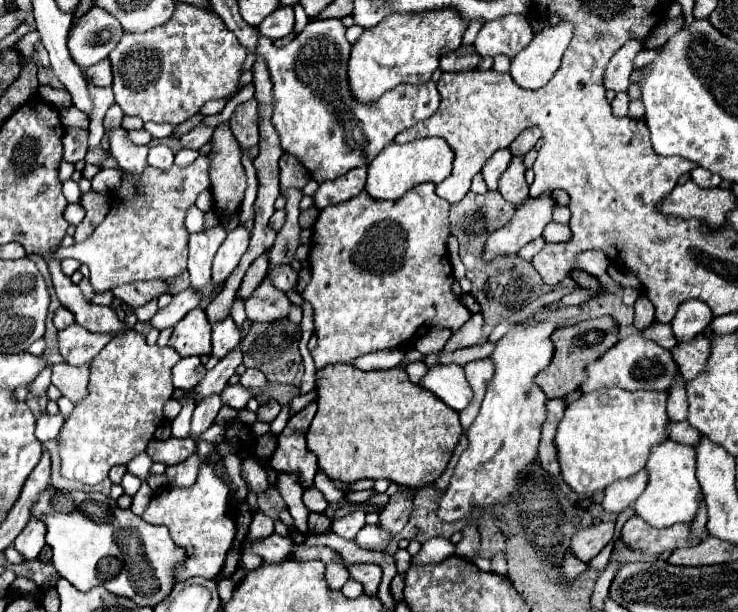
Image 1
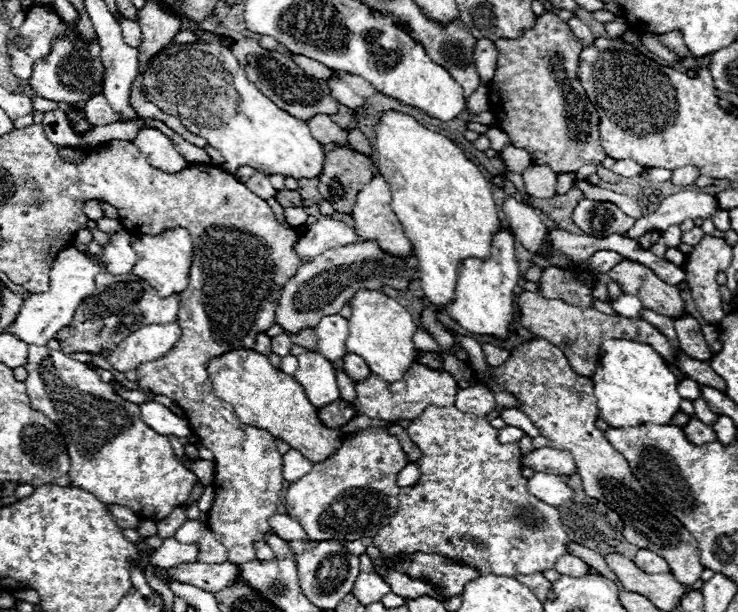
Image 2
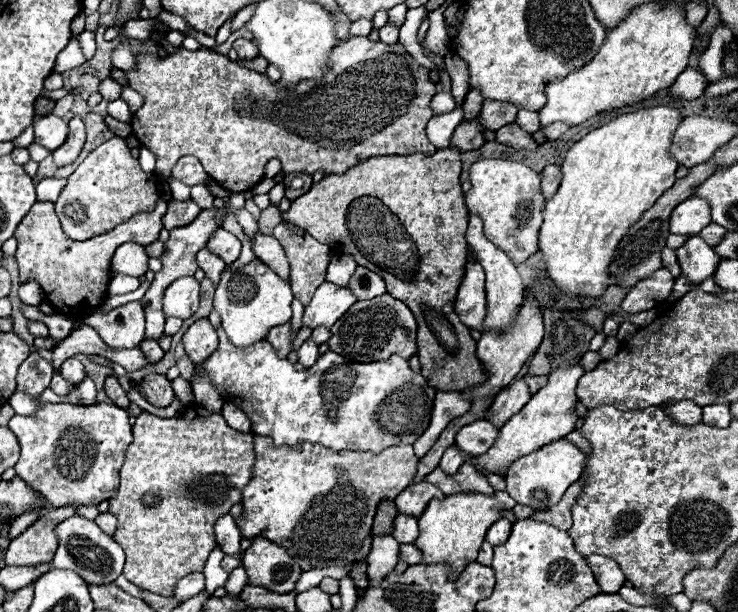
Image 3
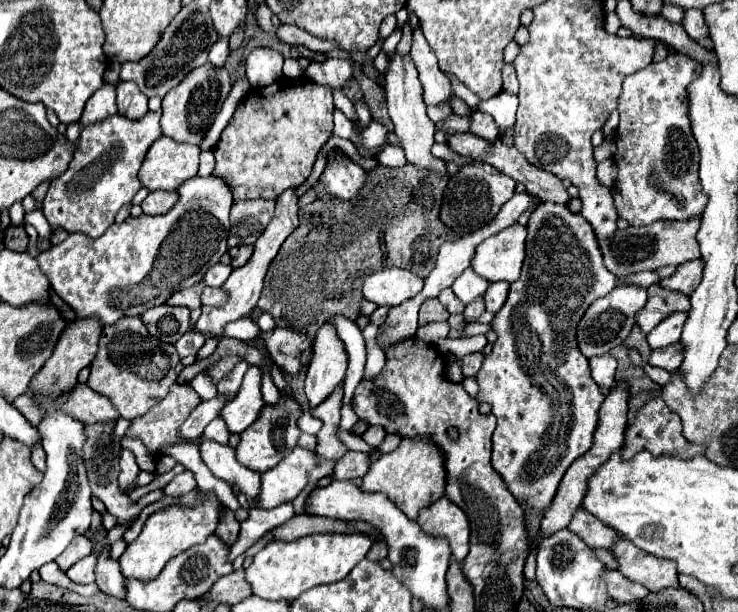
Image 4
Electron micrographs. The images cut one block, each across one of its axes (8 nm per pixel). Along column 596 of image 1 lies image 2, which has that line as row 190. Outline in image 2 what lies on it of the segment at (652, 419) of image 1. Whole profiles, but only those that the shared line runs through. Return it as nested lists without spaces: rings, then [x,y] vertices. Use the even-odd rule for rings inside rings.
[[[388,110],[380,114],[380,122],[374,126],[374,150],[378,152],[378,172],[384,176],[388,186],[392,188],[390,208],[396,212],[400,224],[404,224],[404,232],[414,246],[414,252],[420,260],[420,284],[426,298],[438,306],[448,304],[454,298],[456,286],[456,268],[460,260],[468,256],[490,256],[490,242],[500,228],[498,206],[494,202],[488,180],[482,172],[464,156],[464,152],[446,136],[424,128],[412,116]]]

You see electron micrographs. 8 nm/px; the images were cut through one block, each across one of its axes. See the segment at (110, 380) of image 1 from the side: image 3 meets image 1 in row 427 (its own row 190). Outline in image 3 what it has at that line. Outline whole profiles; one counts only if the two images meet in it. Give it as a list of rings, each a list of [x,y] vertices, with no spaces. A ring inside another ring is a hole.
[[[114,136],[106,140],[76,168],[56,200],[56,214],[62,222],[64,234],[68,234],[70,240],[88,240],[92,236],[110,232],[120,222],[128,222],[134,214],[152,212],[160,200],[158,184],[160,178],[140,168],[138,160],[132,158],[130,148],[122,138]]]

